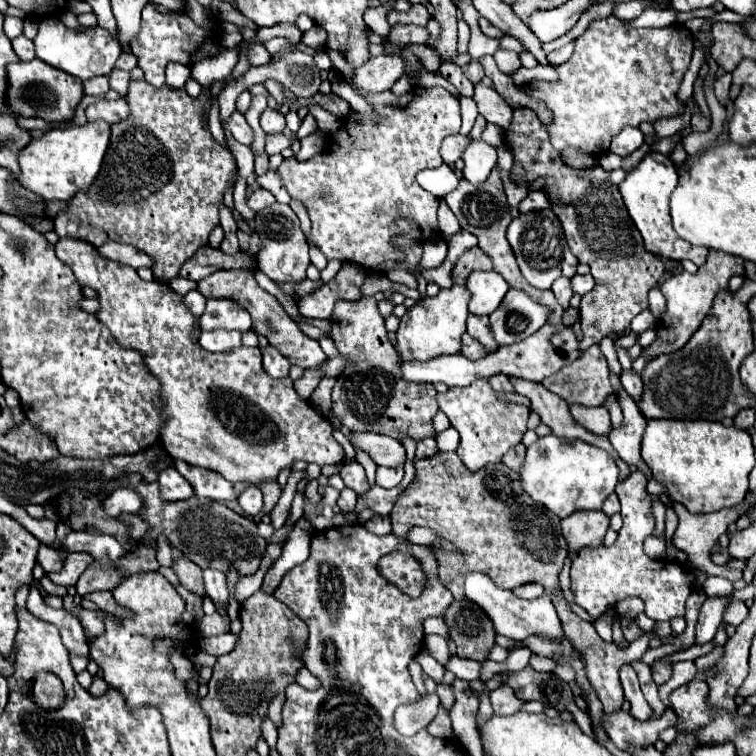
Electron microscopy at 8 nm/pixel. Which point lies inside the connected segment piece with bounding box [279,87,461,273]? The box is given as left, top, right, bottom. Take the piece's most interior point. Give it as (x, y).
(362, 191)

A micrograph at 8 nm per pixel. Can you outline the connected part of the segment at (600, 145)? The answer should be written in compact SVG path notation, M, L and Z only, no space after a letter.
M617 17L591 21L581 37L575 39L575 51L571 59L557 67L559 81L531 81L537 87L533 97L543 99L553 111L553 123L547 127L551 143L557 151L565 147L581 149L593 157L609 153L611 139L621 133L623 127L639 127L643 121L657 121L661 117L683 115L685 105L677 99L681 79L689 67L693 55L693 37L681 25L669 25L663 29L625 29Z

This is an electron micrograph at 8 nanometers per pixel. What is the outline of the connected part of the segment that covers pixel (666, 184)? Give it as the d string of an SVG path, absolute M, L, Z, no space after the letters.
M647 153L641 163L631 169L625 177L625 181L619 185L619 191L623 195L625 207L635 223L635 227L639 229L639 233L643 235L645 241L645 249L667 257L667 259L689 259L695 265L703 265L707 259L707 247L695 247L683 239L679 239L679 235L675 235L675 229L671 225L671 215L669 215L669 197L673 193L673 189L679 183L679 175L677 175L677 167L673 165L673 161L667 155L661 153Z

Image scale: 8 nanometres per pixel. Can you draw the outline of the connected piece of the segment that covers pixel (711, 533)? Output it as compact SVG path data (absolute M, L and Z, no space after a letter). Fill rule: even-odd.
M672 499L671 503L673 509L675 509L675 513L677 513L677 517L679 517L679 527L677 527L675 535L673 535L673 545L675 545L677 549L681 549L681 551L689 557L689 563L693 563L693 565L695 565L695 569L699 569L699 571L705 571L707 575L723 575L723 577L729 579L731 582L742 579L743 572L741 570L728 570L723 569L723 567L717 567L717 565L711 561L709 551L711 551L711 547L717 543L719 535L727 533L727 527L739 519L739 515L747 509L747 505L745 505L745 503L741 503L741 505L737 505L737 507L721 509L721 511L715 511L715 513L691 515L691 513L689 513L689 511L681 505L681 503L677 503L677 501L673 501Z

